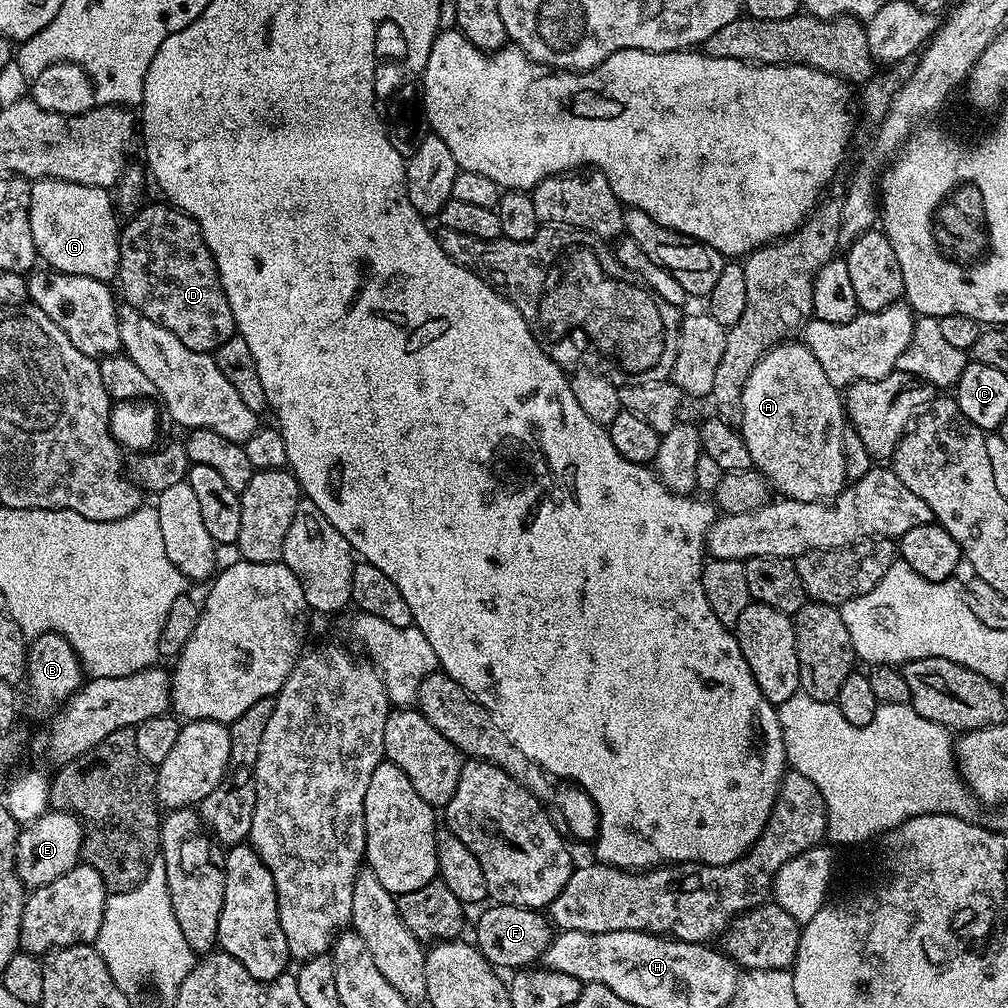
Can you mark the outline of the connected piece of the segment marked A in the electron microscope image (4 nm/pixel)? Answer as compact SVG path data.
M785 342L777 344L775 348L770 349L766 355L754 366L754 370L750 374L750 378L744 387L742 394L742 422L738 426L741 436L744 437L746 446L750 449L750 458L757 472L764 475L769 485L773 489L776 488L781 497L797 500L798 502L806 502L807 504L823 504L825 502L835 501L836 497L844 491L846 487L846 477L844 475L844 455L842 454L842 442L844 441L844 433L846 431L846 413L844 411L844 402L842 399L841 389L834 386L834 382L830 382L830 378L826 378L826 370L822 370L822 365L818 363L818 358L814 358L814 354L810 354L810 350L802 342Z

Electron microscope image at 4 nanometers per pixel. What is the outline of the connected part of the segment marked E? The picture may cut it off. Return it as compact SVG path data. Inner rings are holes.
M49 810L16 833L16 873L25 889L41 888L81 863L84 825L72 812Z

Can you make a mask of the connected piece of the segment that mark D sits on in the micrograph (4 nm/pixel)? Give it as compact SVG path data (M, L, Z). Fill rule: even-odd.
M167 202L159 203L145 203L129 219L133 220L120 229L119 295L122 300L124 295L123 303L127 307L138 310L143 316L150 318L150 322L170 330L170 334L174 334L174 338L178 338L182 346L195 352L215 353L216 348L222 346L222 342L226 342L231 336L237 335L237 331L234 314L222 290L212 251L206 246L200 225L195 220L191 220L186 213Z

